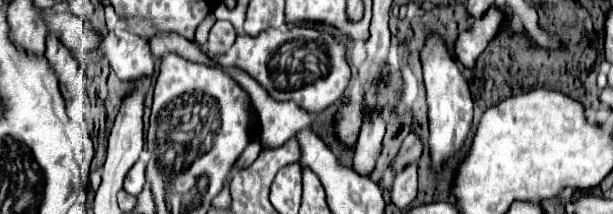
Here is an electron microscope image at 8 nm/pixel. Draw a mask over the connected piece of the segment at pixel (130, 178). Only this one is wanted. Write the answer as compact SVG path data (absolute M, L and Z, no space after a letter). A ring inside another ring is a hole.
M136 162L136 164L130 168L130 172L128 172L126 180L124 180L124 190L126 190L128 194L136 196L136 194L142 190L144 182L146 182L146 180L144 180L144 164L142 164L142 162Z

